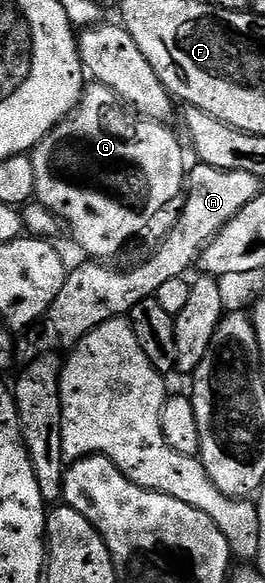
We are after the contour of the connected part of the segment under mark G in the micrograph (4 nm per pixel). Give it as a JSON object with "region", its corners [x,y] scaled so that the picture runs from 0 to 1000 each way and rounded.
{"region":[[[343,139],[313,151],[313,163],[298,170],[279,190],[208,216],[174,235],[132,250],[132,257],[113,261],[125,276],[125,298],[140,304],[132,319],[132,341],[155,352],[170,352],[189,362],[208,364],[242,384],[268,388],[268,396],[283,401],[283,410],[332,431],[332,439],[358,441],[374,431],[374,410],[438,410],[464,417],[475,410],[494,410],[506,403],[525,403],[645,346],[672,343],[698,328],[698,285],[691,286],[691,252],[675,247],[668,233],[645,226],[642,216],[611,211],[581,211],[574,204],[547,204],[532,197],[513,197],[475,177],[460,177],[396,146]]]}

